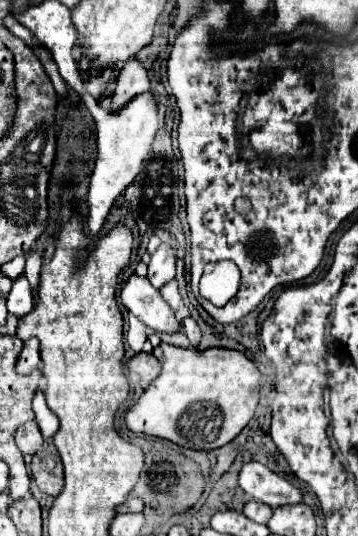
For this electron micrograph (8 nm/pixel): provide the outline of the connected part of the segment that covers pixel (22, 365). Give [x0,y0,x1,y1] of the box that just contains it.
[17,340,41,374]

